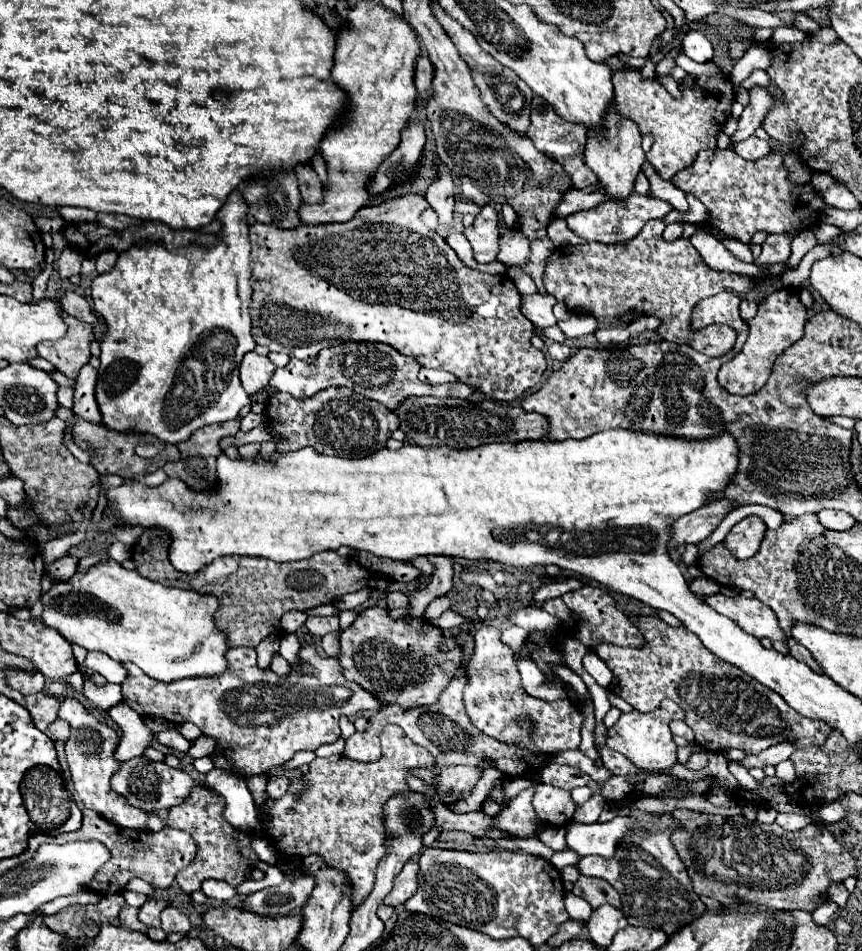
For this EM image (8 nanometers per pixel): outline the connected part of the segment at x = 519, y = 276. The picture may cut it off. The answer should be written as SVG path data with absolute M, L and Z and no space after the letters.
M507 267L507 275L513 279L513 283L515 283L515 287L519 289L521 295L533 295L533 293L537 293L537 287L535 287L533 279L529 275L525 275L521 269Z

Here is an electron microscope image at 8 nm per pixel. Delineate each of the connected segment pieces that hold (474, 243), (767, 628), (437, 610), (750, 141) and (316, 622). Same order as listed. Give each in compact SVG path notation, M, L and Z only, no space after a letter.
M491 205L483 207L481 213L475 217L475 221L463 233L469 239L475 259L479 263L495 261L495 255L499 253L497 243L501 233L499 233L499 213Z
M723 593L711 595L705 599L709 607L713 607L717 613L729 617L733 623L737 623L743 631L757 639L771 639L773 649L781 655L789 655L787 647L787 635L779 627L779 619L773 613L771 607L757 599L745 599L741 595L727 597Z
M445 595L445 597L437 597L435 601L431 601L431 603L427 605L427 609L425 609L425 619L435 621L435 619L439 619L441 613L443 613L445 609L449 609L449 607L451 607L451 601L449 601L447 595Z
M753 135L735 145L734 151L744 159L757 160L765 155L769 155L771 147L769 147L767 141L763 141L763 139Z
M333 615L333 617L309 617L305 627L313 633L313 635L327 635L331 631L337 631L339 629L339 617Z

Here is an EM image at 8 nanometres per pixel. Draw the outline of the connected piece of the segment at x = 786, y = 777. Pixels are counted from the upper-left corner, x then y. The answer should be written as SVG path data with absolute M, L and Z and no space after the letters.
M783 761L777 765L777 777L785 783L791 783L795 781L795 769L793 769L793 763L791 761Z

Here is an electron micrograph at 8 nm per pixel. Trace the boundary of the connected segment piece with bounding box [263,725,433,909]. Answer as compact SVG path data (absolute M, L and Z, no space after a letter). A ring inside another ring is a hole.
M387 725L381 733L383 759L375 763L351 761L345 755L331 755L327 759L315 757L309 763L309 773L291 779L289 791L265 805L267 839L287 859L305 859L319 855L329 867L339 869L351 881L351 903L359 907L375 885L377 863L385 855L385 827L383 805L385 801L407 789L405 777L415 767L431 767L431 753L417 747L407 739L399 725ZM287 847L287 855L285 855Z

